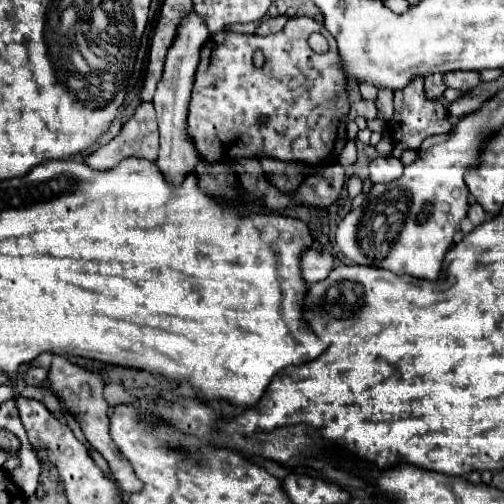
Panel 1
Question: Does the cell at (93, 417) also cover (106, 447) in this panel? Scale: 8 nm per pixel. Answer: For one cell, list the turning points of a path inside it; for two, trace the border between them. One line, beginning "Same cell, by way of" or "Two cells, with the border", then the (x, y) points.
Same cell, by way of (94, 434)

